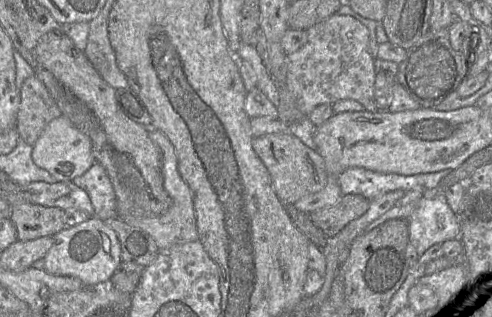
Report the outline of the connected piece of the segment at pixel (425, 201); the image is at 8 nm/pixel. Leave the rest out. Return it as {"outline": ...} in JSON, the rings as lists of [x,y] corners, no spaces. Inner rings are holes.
{"outline":[[[440,184],[438,188],[424,191],[423,196],[413,203],[404,206],[393,206],[370,223],[363,232],[369,232],[391,219],[405,219],[408,222],[409,243],[416,248],[419,256],[435,244],[442,244],[446,240],[459,238],[461,233],[461,218],[448,205]]]}

